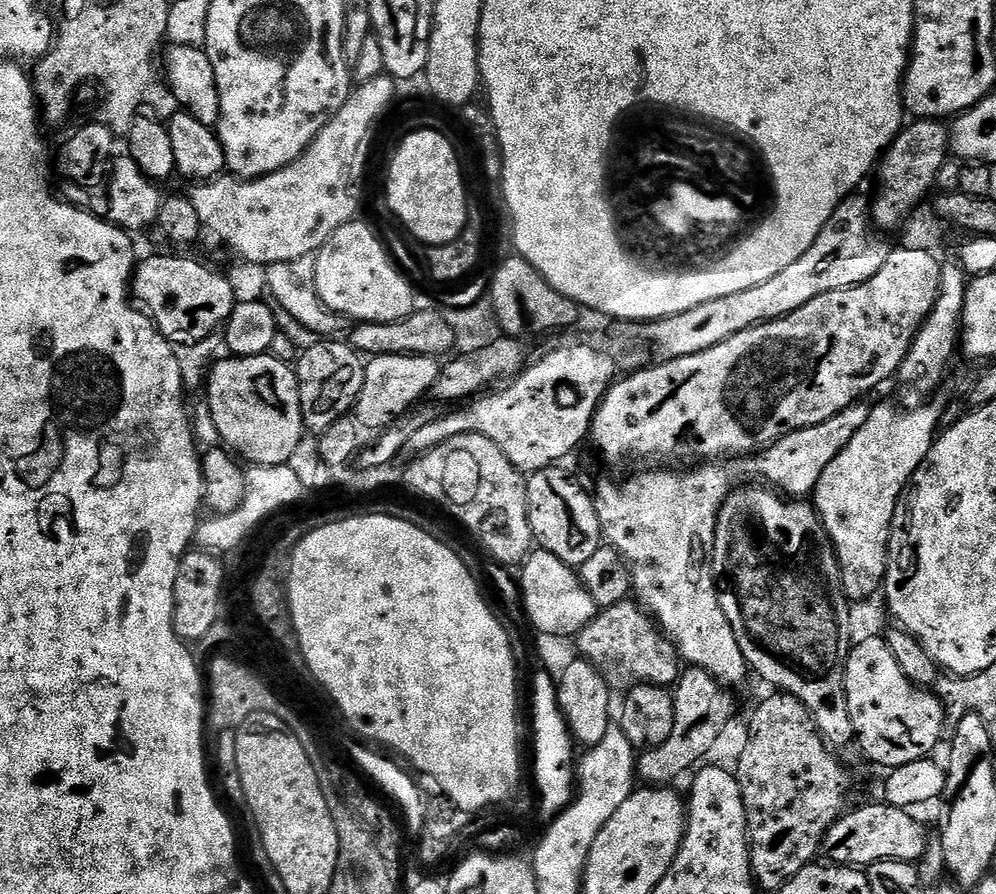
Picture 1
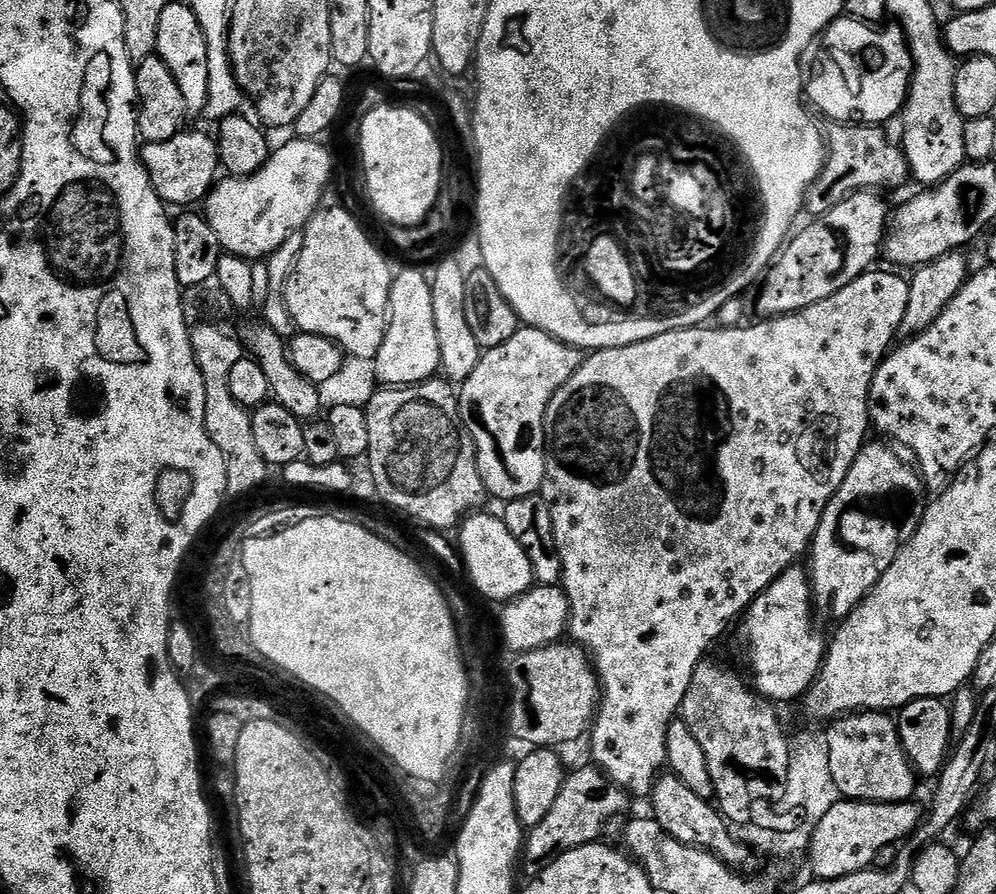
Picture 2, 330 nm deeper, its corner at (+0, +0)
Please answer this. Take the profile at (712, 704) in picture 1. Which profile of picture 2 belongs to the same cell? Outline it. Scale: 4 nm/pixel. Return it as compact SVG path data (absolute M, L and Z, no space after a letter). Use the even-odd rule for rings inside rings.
M591 766L586 769L569 771L564 778L562 794L558 794L550 814L538 822L527 833L522 853L522 872L525 877L537 876L546 866L550 866L564 852L578 846L597 843L604 827L619 816L627 817L630 797L623 788L617 786L600 768Z

